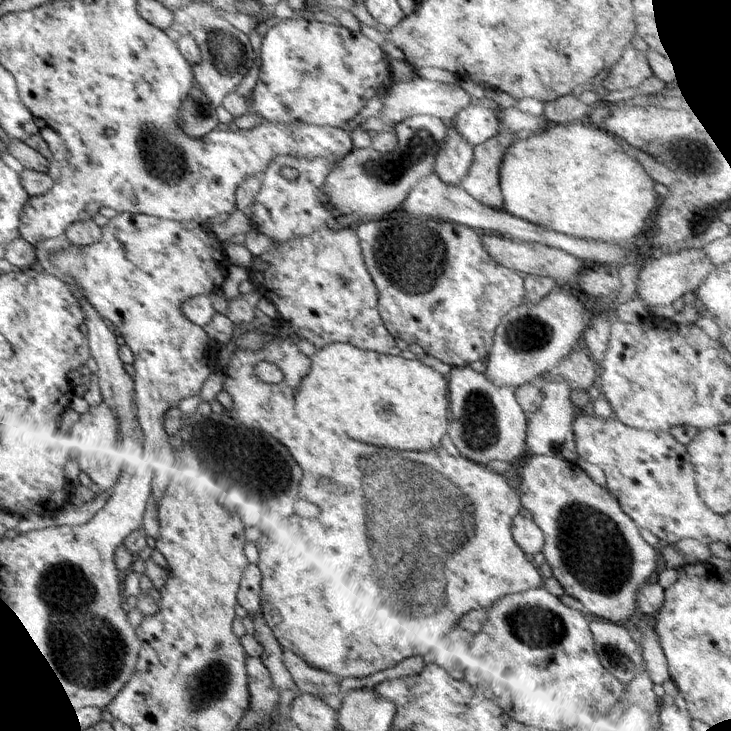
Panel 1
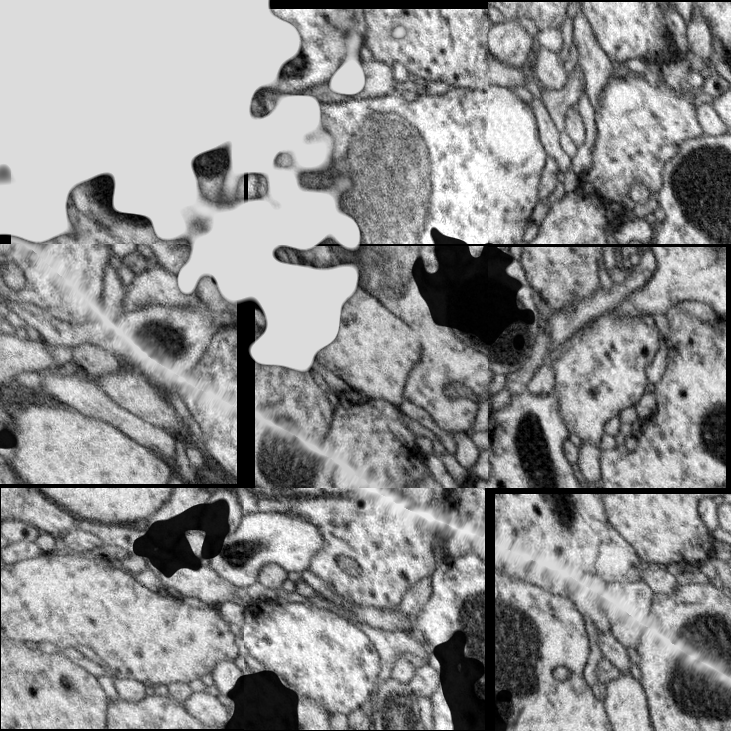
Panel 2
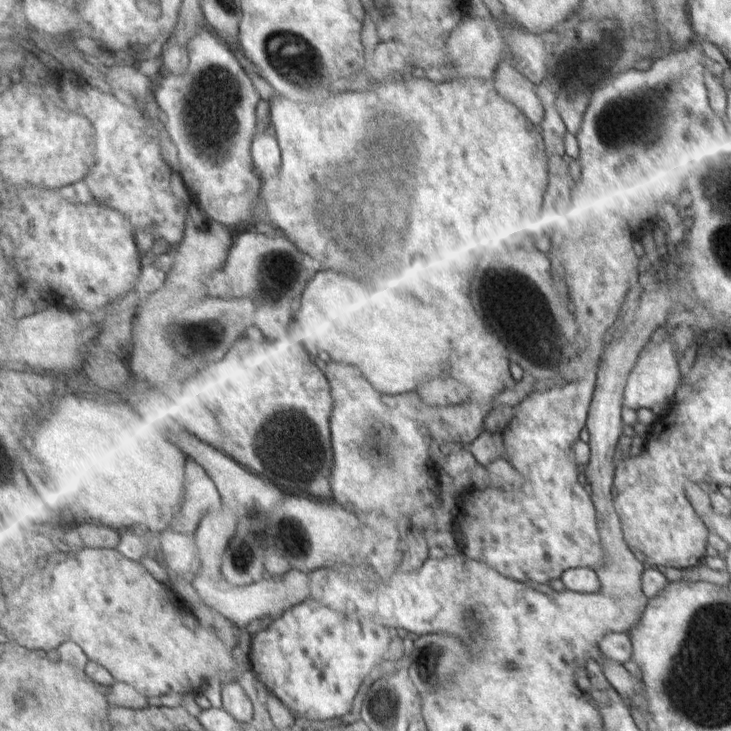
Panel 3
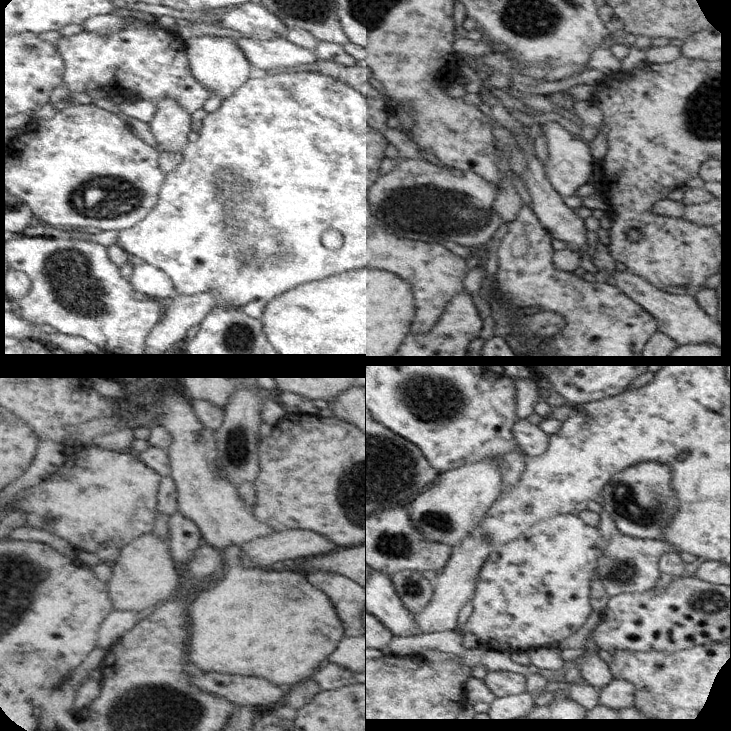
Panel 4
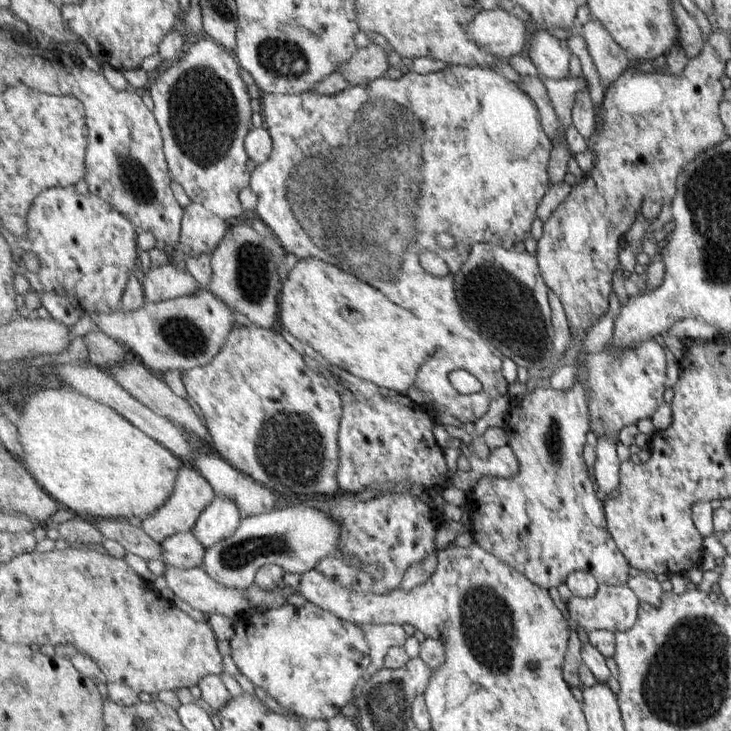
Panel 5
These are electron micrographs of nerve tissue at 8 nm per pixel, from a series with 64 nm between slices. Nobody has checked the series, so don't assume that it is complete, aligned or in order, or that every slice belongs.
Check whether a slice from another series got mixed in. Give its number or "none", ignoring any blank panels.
none

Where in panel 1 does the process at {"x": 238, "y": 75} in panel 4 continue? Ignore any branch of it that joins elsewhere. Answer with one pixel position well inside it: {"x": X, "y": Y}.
{"x": 363, "y": 713}

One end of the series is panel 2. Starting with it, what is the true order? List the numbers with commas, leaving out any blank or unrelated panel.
2, 5, 1, 3, 4

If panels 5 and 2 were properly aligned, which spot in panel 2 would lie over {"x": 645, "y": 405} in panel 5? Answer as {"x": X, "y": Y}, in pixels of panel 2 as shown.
{"x": 632, "y": 394}

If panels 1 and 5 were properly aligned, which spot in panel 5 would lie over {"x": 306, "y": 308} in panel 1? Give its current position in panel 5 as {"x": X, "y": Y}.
{"x": 411, "y": 427}

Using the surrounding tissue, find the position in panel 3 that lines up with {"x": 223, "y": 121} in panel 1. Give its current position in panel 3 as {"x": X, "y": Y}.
{"x": 407, "y": 641}

